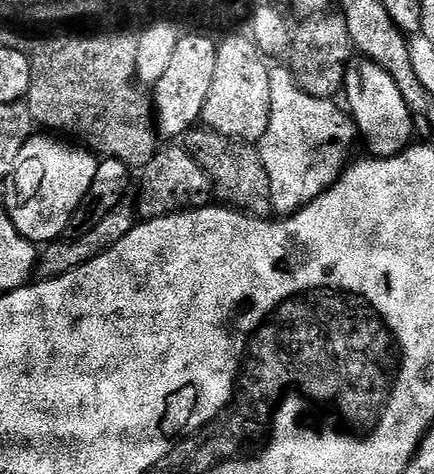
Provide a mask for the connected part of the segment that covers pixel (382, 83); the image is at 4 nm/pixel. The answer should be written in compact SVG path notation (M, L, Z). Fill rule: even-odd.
M353 59L348 63L342 97L348 100L347 112L358 130L359 140L373 158L393 157L409 148L414 141L414 130L406 99L394 84L394 79L382 67L367 59ZM360 60L360 61L359 61Z

